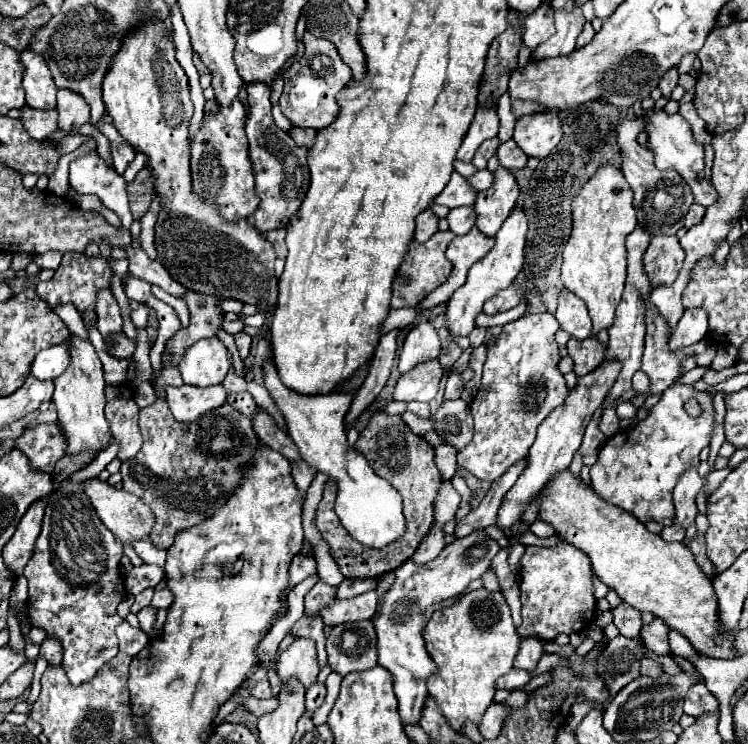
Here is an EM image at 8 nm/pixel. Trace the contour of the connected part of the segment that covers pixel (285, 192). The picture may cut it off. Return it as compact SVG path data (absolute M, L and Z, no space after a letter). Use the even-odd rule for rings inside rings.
M249 82L247 84L251 114L245 124L247 140L249 140L249 156L255 170L255 190L261 198L259 208L253 214L253 226L265 234L269 230L285 228L291 216L299 210L307 188L309 188L309 170L307 170L307 148L295 146L287 132L275 126L271 116L271 86L265 82Z

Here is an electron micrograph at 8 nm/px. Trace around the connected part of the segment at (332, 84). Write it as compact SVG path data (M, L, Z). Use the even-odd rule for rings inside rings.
M305 32L303 44L305 44L305 54L291 70L285 70L283 74L285 86L279 102L281 102L283 114L289 118L293 126L321 130L321 128L327 128L337 118L339 114L337 94L353 80L353 74L349 66L341 62L337 48L329 40L321 40Z

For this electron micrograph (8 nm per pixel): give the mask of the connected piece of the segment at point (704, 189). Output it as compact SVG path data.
M647 110L645 116L649 116L649 124L647 124L645 132L649 136L649 150L657 158L657 168L659 170L675 170L689 184L695 203L704 207L714 204L718 195L715 188L705 178L705 172L703 172L705 170L705 160L703 160L705 152L703 152L703 146L695 142L693 134L691 134L691 126L679 114L669 116L663 110L659 110L659 112Z

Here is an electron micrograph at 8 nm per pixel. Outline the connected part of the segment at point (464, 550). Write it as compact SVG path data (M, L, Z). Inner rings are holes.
M475 530L473 534L445 546L435 560L423 566L409 560L395 570L395 582L385 592L385 600L373 616L373 626L377 632L379 664L393 674L393 690L399 700L399 716L403 726L419 726L425 700L429 696L427 680L433 676L433 672L437 672L437 666L427 652L423 638L427 624L425 610L447 598L465 594L469 582L481 578L489 570L497 552L499 544L487 538L483 530Z

